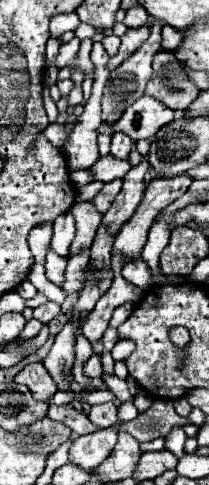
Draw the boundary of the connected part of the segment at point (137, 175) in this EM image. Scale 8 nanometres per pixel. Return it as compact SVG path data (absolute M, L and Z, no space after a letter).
M144 156L142 164L138 164L136 168L132 168L126 176L124 176L124 186L120 190L120 194L116 196L116 200L112 202L110 210L104 214L102 224L108 228L108 232L112 236L116 236L122 228L122 224L130 218L130 214L134 214L138 202L142 200L144 194L144 174L148 170L148 158Z

